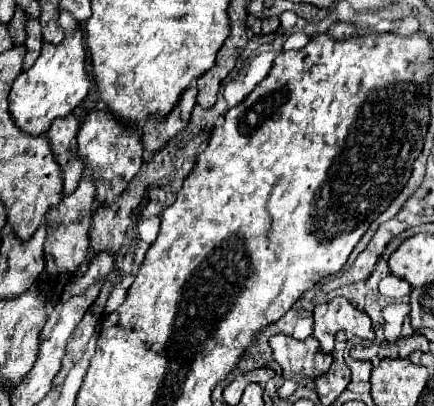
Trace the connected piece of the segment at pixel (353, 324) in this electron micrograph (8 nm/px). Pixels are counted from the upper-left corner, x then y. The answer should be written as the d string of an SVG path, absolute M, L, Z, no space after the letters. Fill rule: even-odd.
M336 297L330 303L314 307L314 337L320 341L320 351L330 353L336 331L350 331L362 339L372 341L374 331L370 317L350 305L348 299Z

